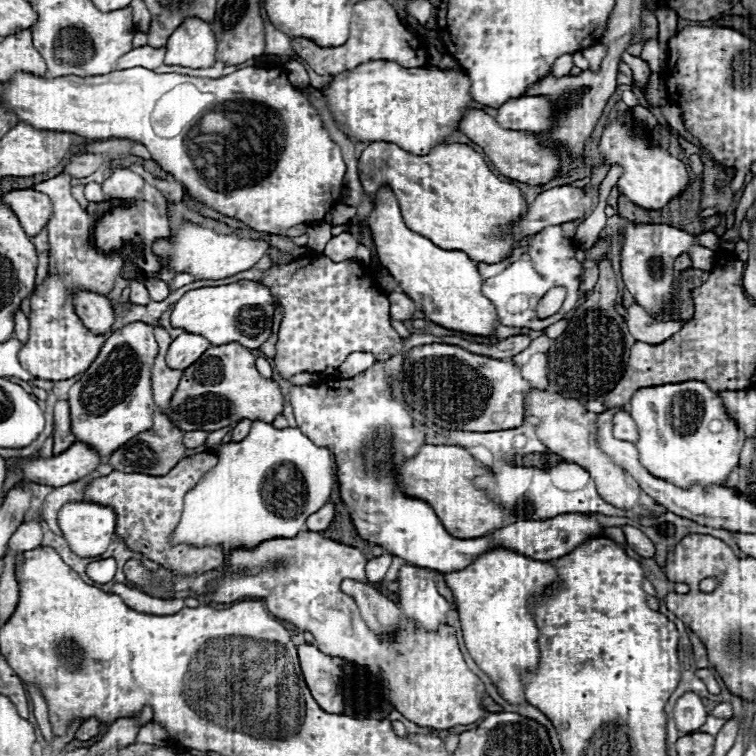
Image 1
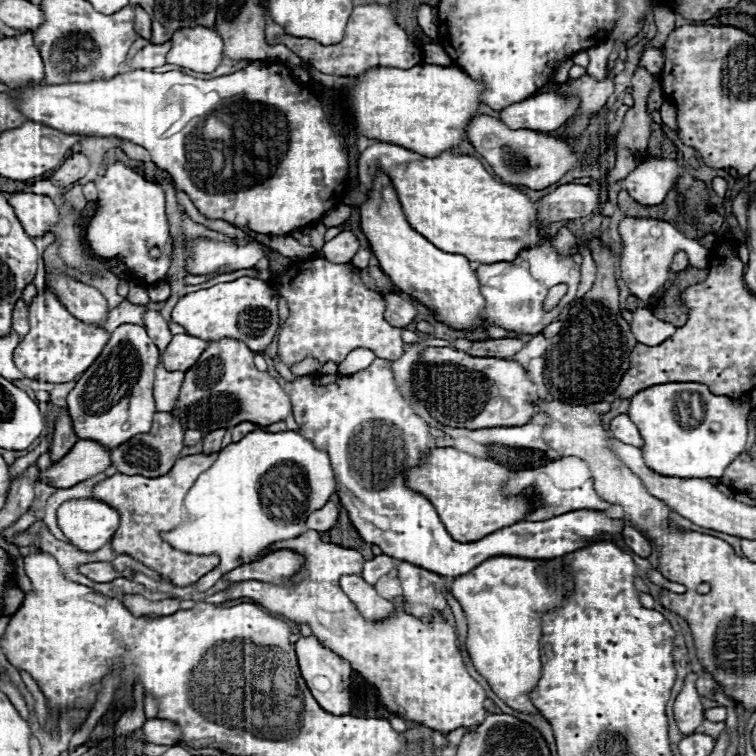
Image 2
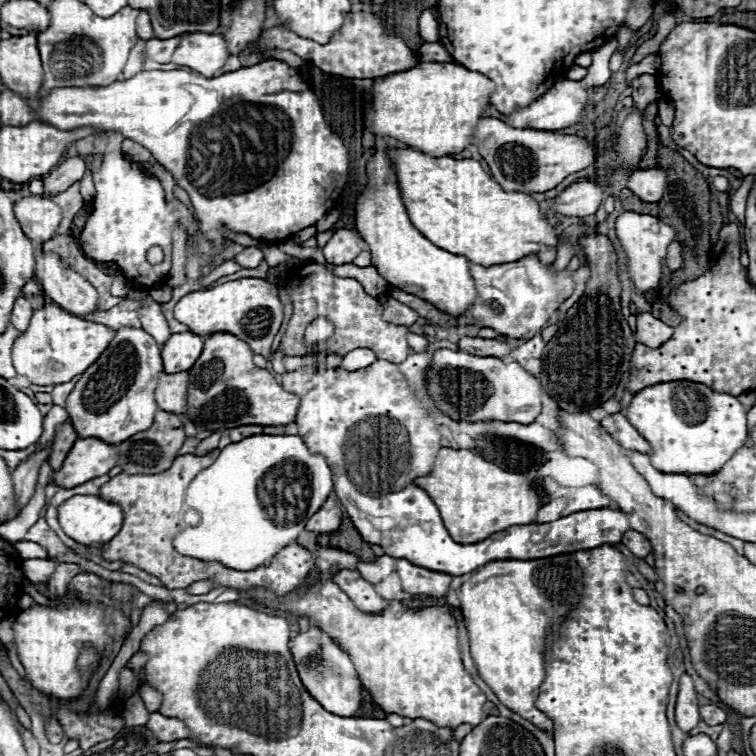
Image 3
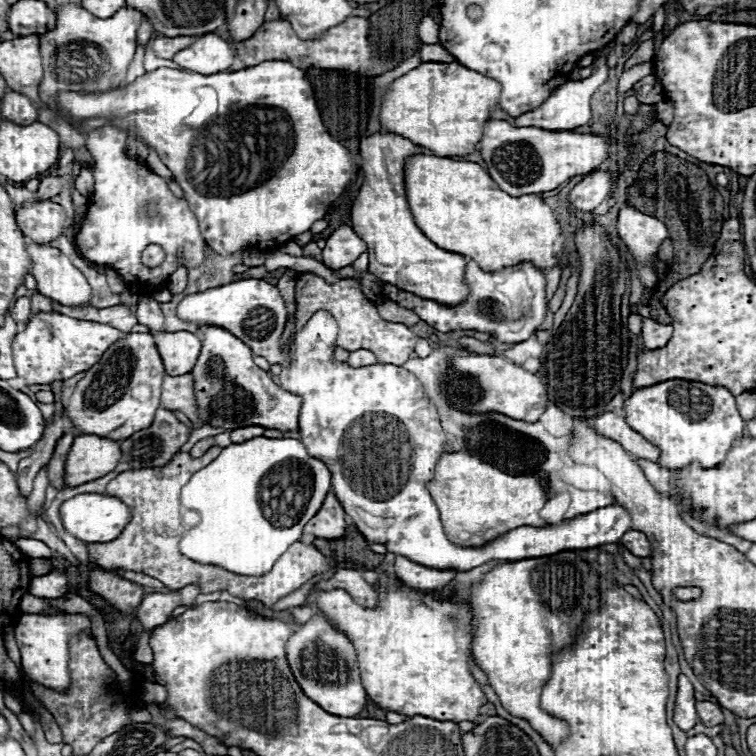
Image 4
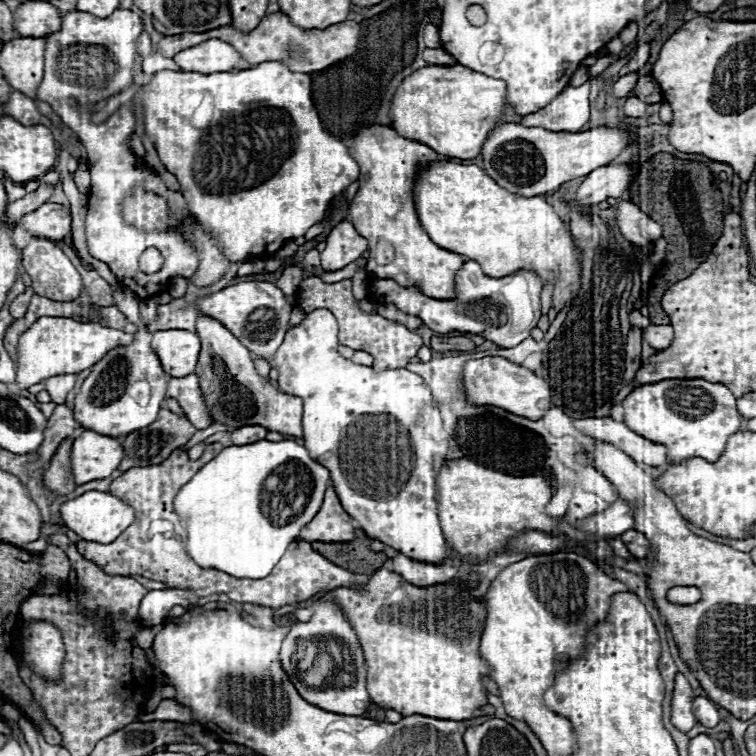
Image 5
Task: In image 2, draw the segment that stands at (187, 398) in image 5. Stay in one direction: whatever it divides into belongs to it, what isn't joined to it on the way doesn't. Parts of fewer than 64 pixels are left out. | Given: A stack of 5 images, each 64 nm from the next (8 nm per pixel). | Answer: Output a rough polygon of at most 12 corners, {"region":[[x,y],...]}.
{"region":[[158,364],[154,400],[160,412],[176,408],[184,372]]}

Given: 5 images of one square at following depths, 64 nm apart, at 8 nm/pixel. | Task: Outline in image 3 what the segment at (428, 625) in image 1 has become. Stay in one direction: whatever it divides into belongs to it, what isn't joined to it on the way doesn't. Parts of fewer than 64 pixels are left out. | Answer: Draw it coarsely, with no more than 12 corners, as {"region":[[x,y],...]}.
{"region":[[398,558],[396,574],[404,592],[442,598],[450,574]]}

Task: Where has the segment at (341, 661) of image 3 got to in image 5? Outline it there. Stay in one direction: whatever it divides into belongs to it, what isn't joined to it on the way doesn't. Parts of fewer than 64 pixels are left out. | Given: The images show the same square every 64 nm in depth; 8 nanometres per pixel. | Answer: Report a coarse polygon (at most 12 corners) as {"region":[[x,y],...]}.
{"region":[[336,602],[296,622],[278,660],[310,704],[370,706],[362,646]]}

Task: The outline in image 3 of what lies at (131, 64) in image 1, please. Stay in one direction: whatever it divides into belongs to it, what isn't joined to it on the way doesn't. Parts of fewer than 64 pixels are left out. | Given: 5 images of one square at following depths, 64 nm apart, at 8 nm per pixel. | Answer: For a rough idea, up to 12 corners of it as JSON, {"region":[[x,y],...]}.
{"region":[[180,36],[146,42],[146,56],[154,62],[170,62]]}

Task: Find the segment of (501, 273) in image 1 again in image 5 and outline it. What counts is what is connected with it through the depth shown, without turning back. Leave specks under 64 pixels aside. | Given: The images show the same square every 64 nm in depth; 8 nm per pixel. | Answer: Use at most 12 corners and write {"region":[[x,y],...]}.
{"region":[[474,260],[436,300],[390,278],[370,298],[448,334],[514,348],[540,320],[542,280],[490,278]]}

